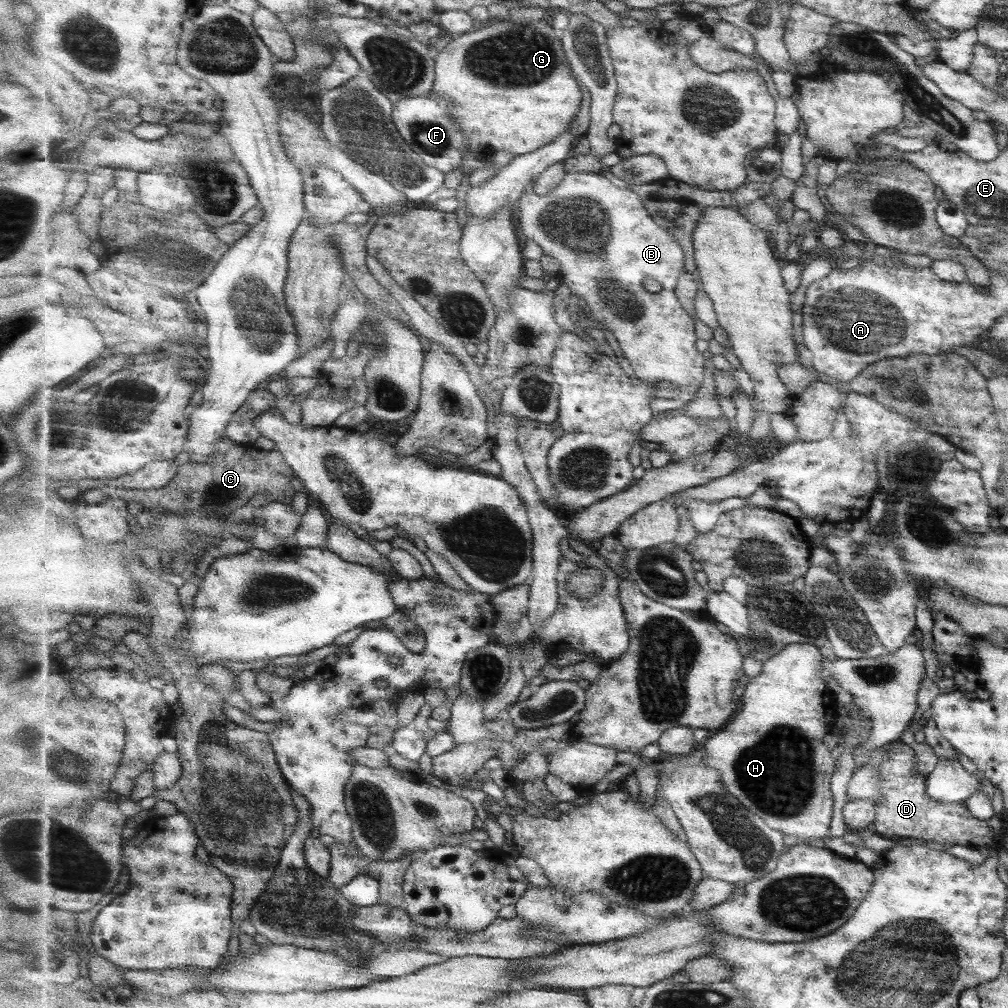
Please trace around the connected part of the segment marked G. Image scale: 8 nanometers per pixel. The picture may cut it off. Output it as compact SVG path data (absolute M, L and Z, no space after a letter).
M548 15L535 21L526 17L514 21L487 20L478 24L472 32L455 36L436 54L435 93L453 103L452 118L456 118L456 124L468 142L460 173L449 174L445 182L447 186L457 182L461 185L463 174L475 170L494 166L501 170L516 156L555 142L569 128L579 112L583 94L567 61L560 32L551 27Z

